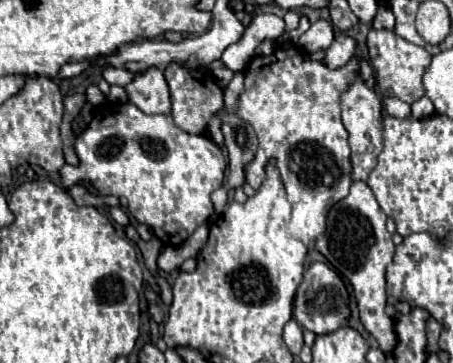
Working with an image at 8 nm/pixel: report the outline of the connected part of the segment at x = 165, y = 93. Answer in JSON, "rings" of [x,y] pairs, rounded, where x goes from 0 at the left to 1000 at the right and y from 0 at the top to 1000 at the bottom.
{"rings":[[[329,187],[276,237],[285,281],[298,287],[320,314],[377,314],[373,237],[355,193]]]}

